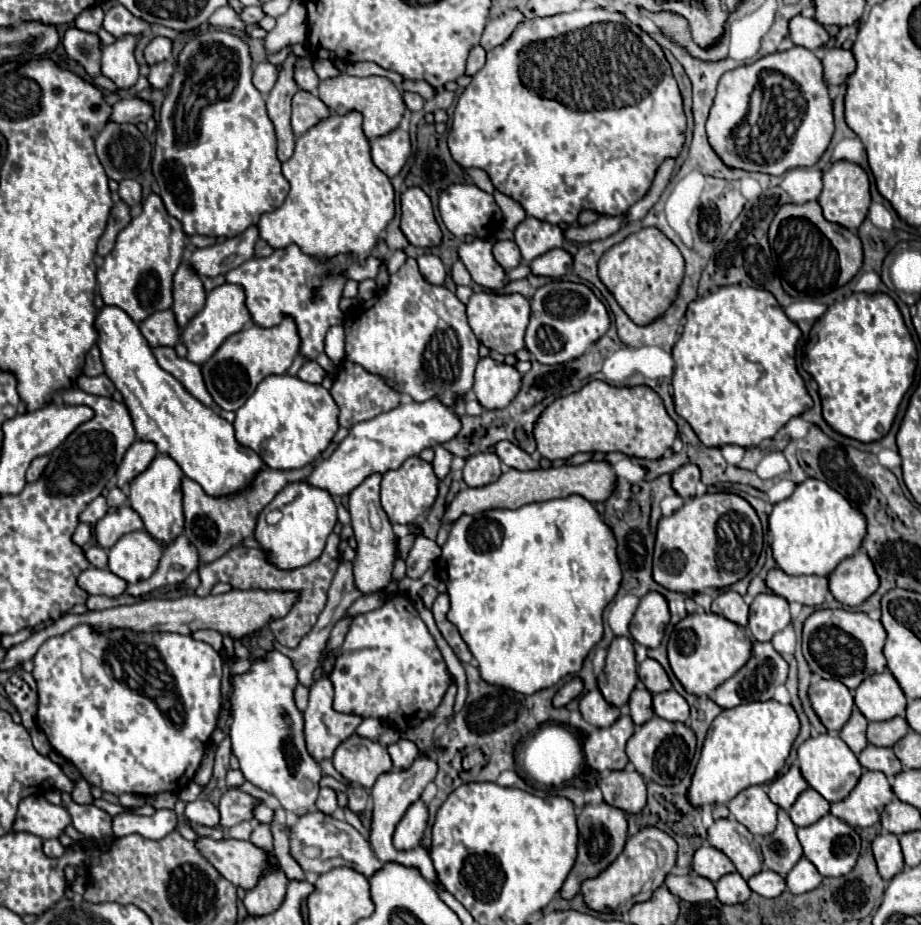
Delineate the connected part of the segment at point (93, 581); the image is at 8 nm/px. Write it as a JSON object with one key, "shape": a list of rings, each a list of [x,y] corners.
{"shape":[[[90,566],[78,576],[78,586],[84,588],[88,594],[104,594],[110,598],[118,598],[126,590],[126,580],[114,576],[108,568],[94,568]]]}

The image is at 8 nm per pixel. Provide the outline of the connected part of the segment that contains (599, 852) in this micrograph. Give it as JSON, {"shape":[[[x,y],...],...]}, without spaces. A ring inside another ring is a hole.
{"shape":[[[606,802],[598,804],[598,806],[590,806],[586,804],[582,810],[582,820],[578,816],[578,830],[580,830],[580,844],[578,844],[578,858],[574,868],[570,870],[564,886],[560,888],[560,896],[564,900],[572,900],[578,892],[580,892],[580,884],[582,880],[594,878],[600,872],[604,872],[622,852],[624,844],[626,844],[626,814],[618,808],[608,806]]]}

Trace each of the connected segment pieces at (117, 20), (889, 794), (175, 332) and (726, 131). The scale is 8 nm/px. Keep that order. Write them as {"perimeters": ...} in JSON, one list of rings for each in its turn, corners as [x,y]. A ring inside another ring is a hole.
{"perimeters":[[[[116,4],[114,8],[110,8],[104,16],[104,30],[108,30],[116,38],[122,38],[128,34],[138,36],[150,28],[152,24],[146,24],[146,20],[138,20],[138,16],[134,16],[128,8],[122,8],[122,4]]],[[[864,770],[848,798],[834,802],[830,812],[850,826],[872,826],[880,820],[884,806],[894,798],[892,786],[882,772]]],[[[172,310],[156,312],[144,322],[140,322],[140,332],[144,334],[144,338],[152,348],[158,348],[158,346],[174,348],[180,338],[180,328],[176,324]]],[[[794,46],[786,52],[774,52],[764,56],[752,64],[744,64],[726,72],[716,88],[716,96],[710,108],[710,116],[706,120],[706,134],[712,150],[728,168],[742,168],[748,172],[764,172],[772,176],[782,176],[790,168],[808,168],[814,166],[824,150],[830,144],[834,132],[834,118],[832,118],[832,100],[828,94],[828,86],[822,78],[822,62],[820,58],[806,48]],[[762,68],[774,68],[778,72],[786,72],[788,78],[794,78],[800,94],[792,102],[792,110],[788,118],[784,118],[778,128],[766,130],[746,126],[746,114],[750,106],[750,94],[758,84],[758,76]]]]}

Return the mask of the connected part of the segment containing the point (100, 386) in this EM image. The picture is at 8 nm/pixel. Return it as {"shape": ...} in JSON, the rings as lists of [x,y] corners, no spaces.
{"shape":[[[100,374],[96,378],[88,378],[88,376],[80,376],[78,386],[88,392],[88,394],[96,394],[96,396],[112,396],[114,394],[114,384],[106,374]]]}

